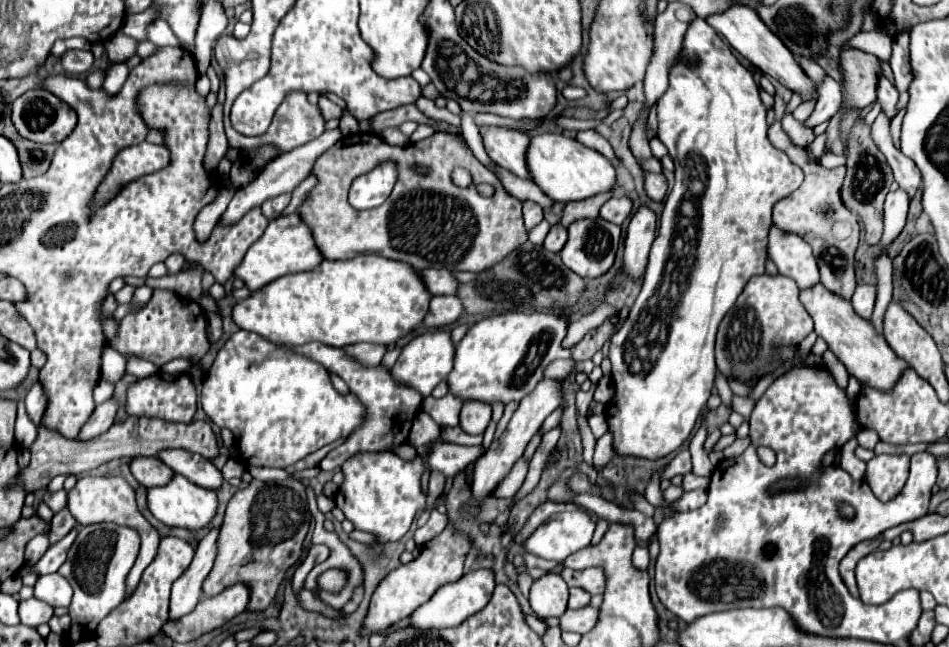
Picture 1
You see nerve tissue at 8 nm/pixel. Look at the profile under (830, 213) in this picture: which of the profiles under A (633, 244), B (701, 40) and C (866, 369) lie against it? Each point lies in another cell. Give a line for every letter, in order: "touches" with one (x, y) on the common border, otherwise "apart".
A: apart
B: touches (792, 162)
C: touches (833, 292)

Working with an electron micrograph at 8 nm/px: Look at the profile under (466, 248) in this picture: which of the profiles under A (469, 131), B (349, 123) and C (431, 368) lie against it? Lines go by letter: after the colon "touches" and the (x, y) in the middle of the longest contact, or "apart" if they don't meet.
A: touches (473, 154)
B: touches (351, 134)
C: apart

